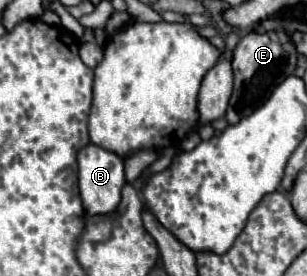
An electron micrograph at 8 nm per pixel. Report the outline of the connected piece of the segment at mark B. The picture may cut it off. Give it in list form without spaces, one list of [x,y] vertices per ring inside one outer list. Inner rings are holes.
[[[94,143],[86,145],[78,153],[78,185],[80,185],[80,197],[82,197],[88,217],[112,213],[112,209],[116,209],[116,205],[120,205],[120,189],[124,183],[126,183],[124,165],[116,153],[104,149],[104,147],[98,147]]]

